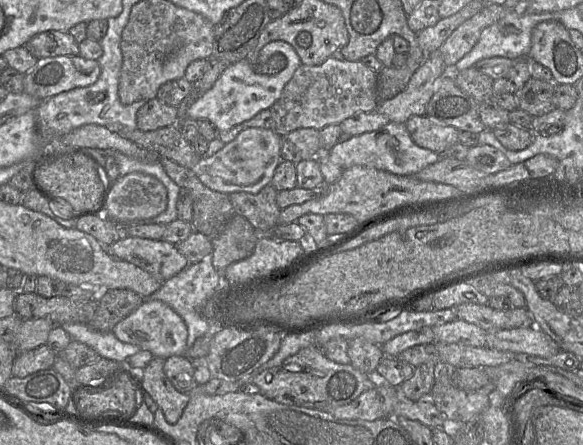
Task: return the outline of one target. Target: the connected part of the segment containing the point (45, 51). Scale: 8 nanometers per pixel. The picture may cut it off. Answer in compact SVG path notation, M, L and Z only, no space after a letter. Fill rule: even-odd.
M68 31L41 32L31 37L23 46L37 59L79 54L79 44Z

